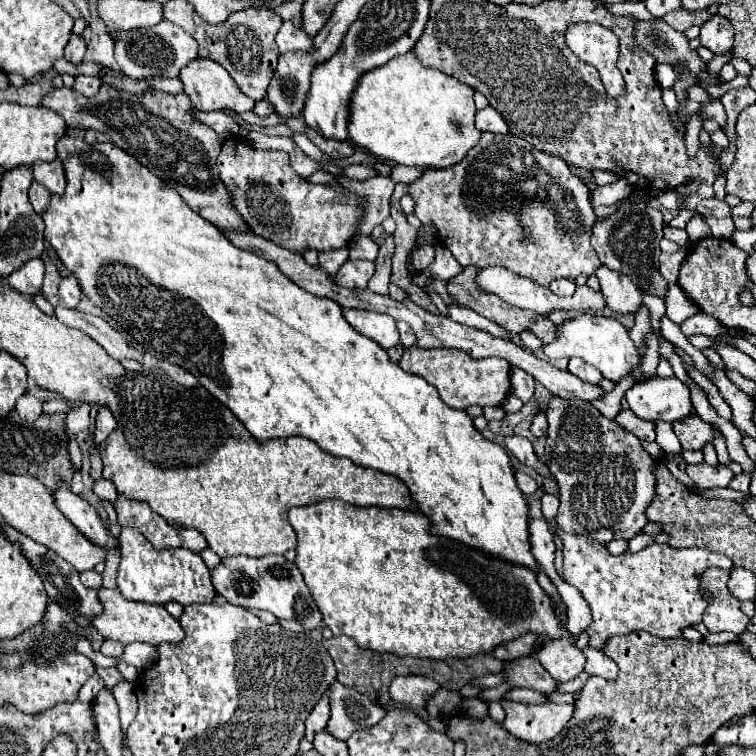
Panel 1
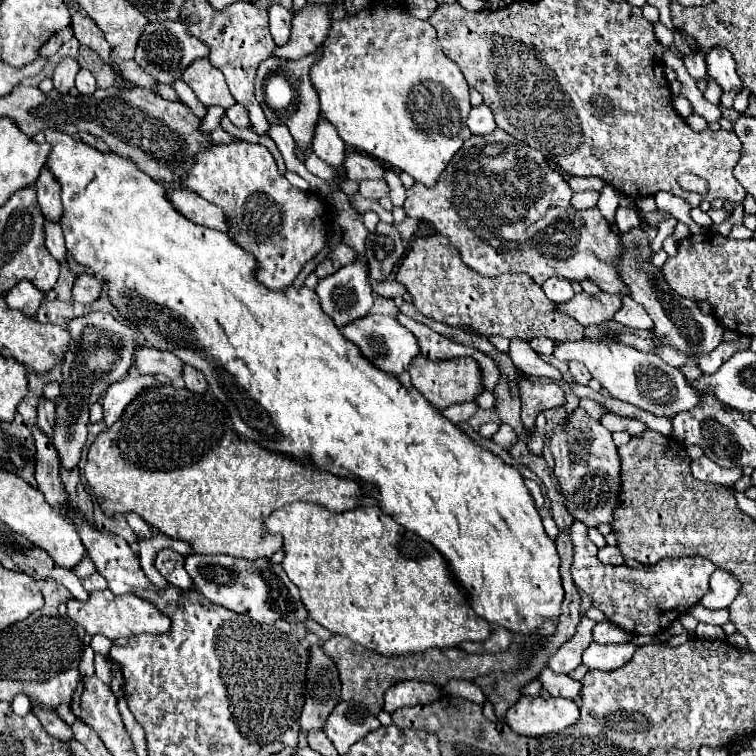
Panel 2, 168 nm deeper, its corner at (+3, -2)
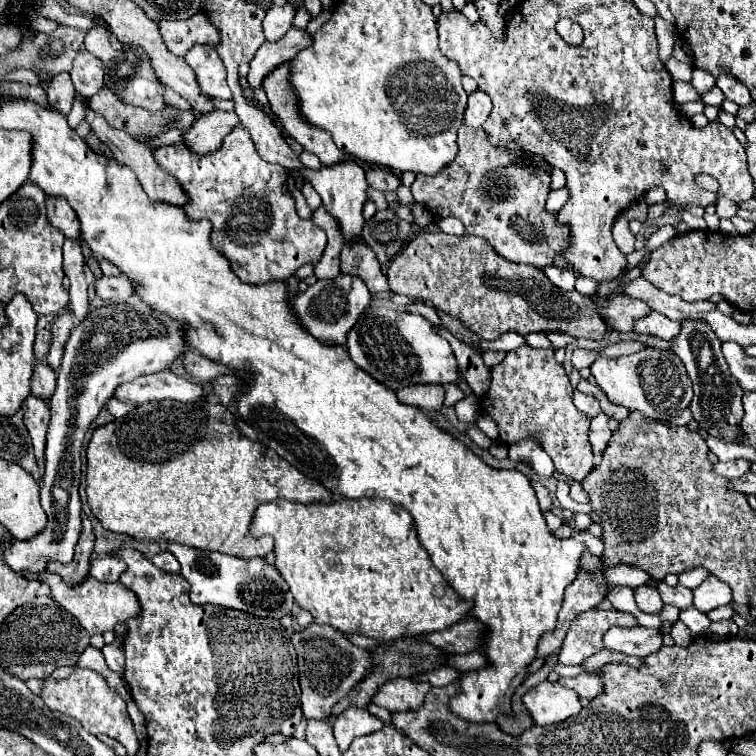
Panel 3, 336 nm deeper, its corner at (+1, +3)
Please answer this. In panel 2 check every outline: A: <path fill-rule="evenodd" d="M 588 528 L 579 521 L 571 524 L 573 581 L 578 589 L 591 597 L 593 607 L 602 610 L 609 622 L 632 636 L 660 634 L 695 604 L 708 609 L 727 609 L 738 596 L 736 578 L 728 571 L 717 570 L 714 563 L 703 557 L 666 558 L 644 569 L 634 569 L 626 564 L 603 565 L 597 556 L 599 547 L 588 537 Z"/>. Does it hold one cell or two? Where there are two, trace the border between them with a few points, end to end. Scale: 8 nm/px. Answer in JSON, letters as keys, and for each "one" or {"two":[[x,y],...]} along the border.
{"A":{"two":[[717,570],[710,576],[708,588],[699,600],[699,603]]}}

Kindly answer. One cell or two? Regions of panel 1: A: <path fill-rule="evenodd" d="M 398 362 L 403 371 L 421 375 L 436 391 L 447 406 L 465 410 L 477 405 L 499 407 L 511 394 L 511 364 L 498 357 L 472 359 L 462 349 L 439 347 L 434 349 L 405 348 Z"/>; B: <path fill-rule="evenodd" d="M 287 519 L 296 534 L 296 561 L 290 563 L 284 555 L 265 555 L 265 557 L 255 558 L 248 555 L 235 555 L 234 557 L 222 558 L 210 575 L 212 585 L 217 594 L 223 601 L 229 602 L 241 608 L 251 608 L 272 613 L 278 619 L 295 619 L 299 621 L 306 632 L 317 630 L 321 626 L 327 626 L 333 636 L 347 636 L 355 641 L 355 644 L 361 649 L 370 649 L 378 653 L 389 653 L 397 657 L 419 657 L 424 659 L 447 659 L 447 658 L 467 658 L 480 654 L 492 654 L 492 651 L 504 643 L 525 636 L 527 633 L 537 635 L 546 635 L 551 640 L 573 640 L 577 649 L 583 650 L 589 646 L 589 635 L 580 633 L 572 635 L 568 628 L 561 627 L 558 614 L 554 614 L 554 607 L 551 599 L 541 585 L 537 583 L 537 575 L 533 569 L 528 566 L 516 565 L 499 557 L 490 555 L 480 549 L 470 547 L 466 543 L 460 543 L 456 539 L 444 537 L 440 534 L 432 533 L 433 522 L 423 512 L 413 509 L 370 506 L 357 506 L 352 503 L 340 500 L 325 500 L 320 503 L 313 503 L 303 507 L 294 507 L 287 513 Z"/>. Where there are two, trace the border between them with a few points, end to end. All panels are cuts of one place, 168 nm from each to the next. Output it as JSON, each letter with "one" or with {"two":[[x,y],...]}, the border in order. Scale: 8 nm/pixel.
{"A":"one","B":{"two":[[294,562],[300,570],[304,583],[322,615],[323,624]]}}

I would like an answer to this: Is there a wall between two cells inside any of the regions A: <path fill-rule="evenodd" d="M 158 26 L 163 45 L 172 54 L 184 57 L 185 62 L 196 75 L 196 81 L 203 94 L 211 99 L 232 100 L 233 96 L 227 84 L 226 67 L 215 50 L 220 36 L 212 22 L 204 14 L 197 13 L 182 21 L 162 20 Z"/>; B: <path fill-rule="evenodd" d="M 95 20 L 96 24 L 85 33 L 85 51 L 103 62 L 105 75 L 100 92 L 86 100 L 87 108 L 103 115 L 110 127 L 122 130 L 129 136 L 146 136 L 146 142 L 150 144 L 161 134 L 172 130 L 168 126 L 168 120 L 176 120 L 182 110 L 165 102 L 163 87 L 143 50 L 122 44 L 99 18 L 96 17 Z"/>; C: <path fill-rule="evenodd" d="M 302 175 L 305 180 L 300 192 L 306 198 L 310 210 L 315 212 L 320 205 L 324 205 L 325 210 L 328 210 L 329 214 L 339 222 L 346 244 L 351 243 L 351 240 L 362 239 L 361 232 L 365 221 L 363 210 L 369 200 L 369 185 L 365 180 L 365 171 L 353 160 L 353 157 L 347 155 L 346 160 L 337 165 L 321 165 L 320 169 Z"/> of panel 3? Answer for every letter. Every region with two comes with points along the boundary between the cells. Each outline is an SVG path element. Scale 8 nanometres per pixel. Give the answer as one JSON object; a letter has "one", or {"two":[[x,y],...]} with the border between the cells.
{"A":{"two":[[214,47],[212,45],[197,44],[182,56]]},"B":{"two":[[103,85],[105,84],[126,104],[137,105],[150,112],[157,112],[167,104]]},"C":{"two":[[305,180],[309,181],[322,204]]}}

